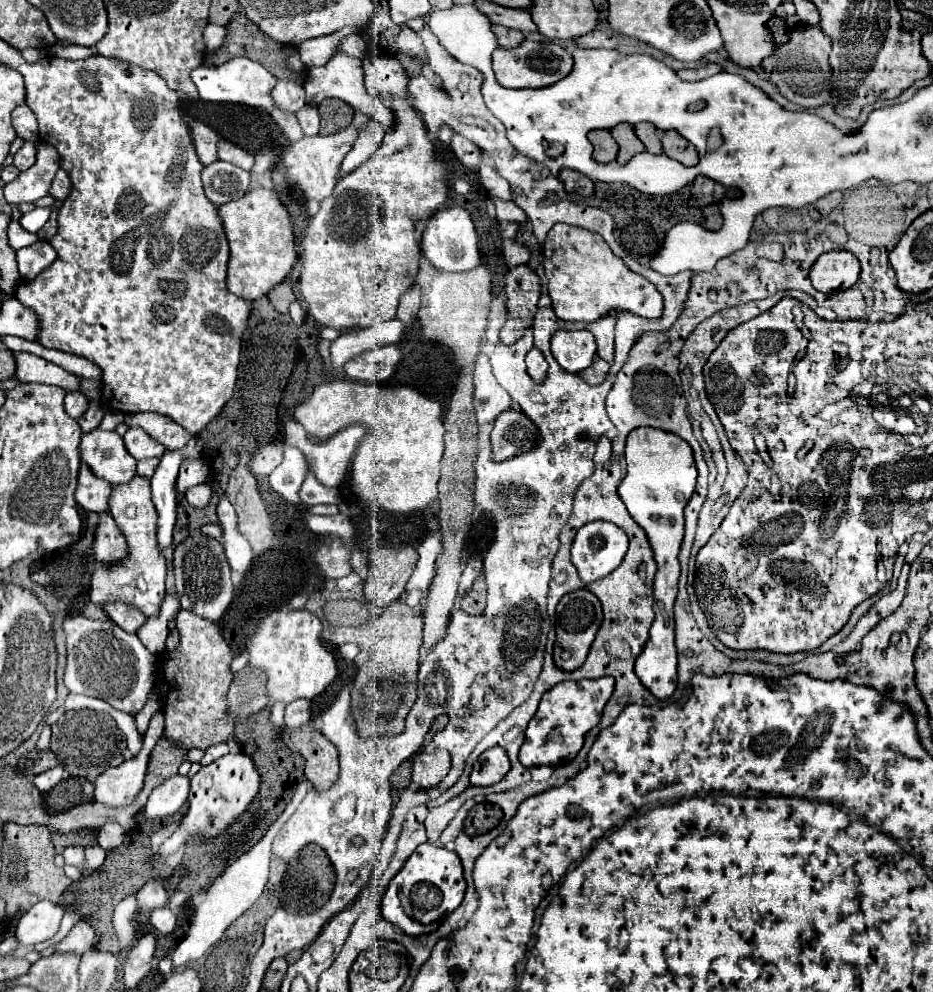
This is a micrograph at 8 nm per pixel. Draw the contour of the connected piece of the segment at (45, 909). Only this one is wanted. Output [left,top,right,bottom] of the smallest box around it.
[16,901,62,945]

